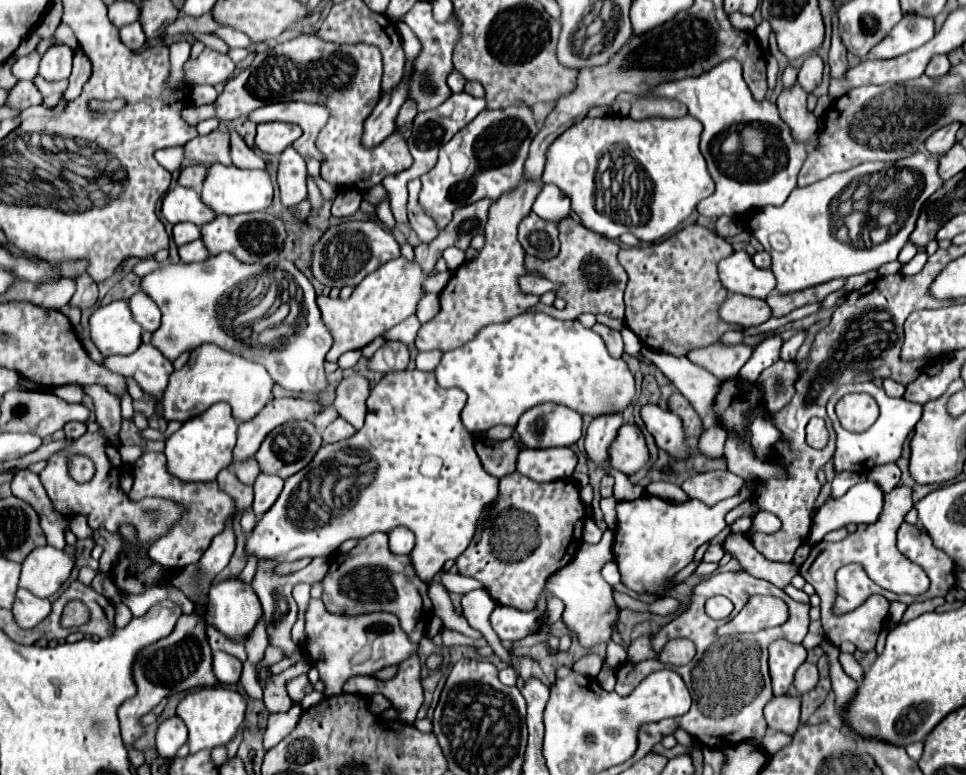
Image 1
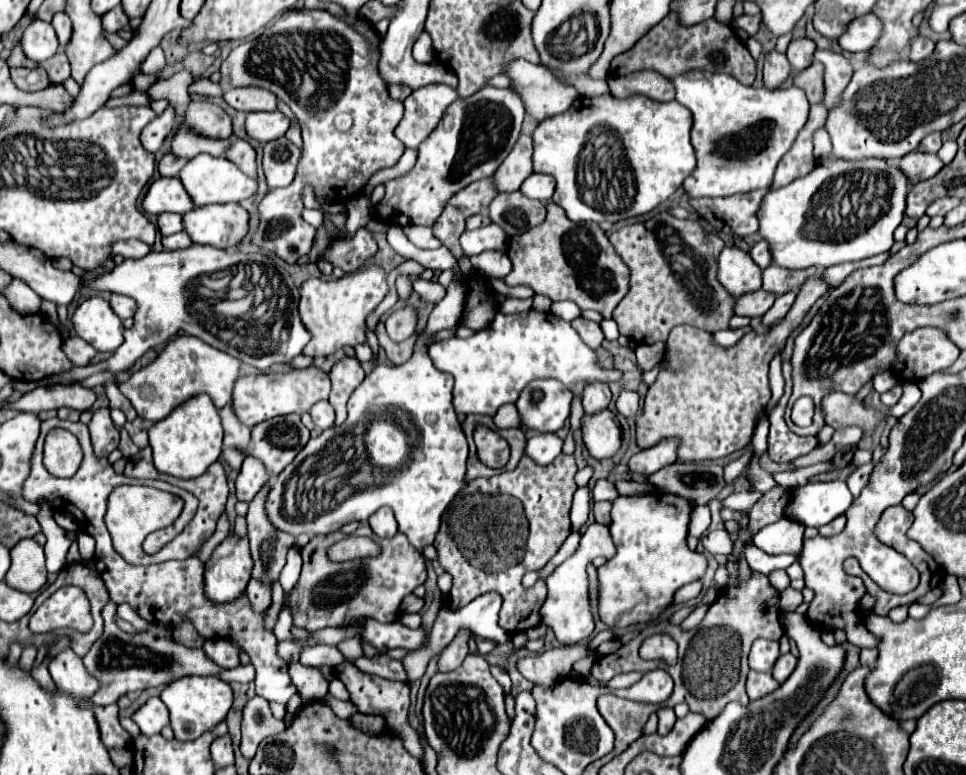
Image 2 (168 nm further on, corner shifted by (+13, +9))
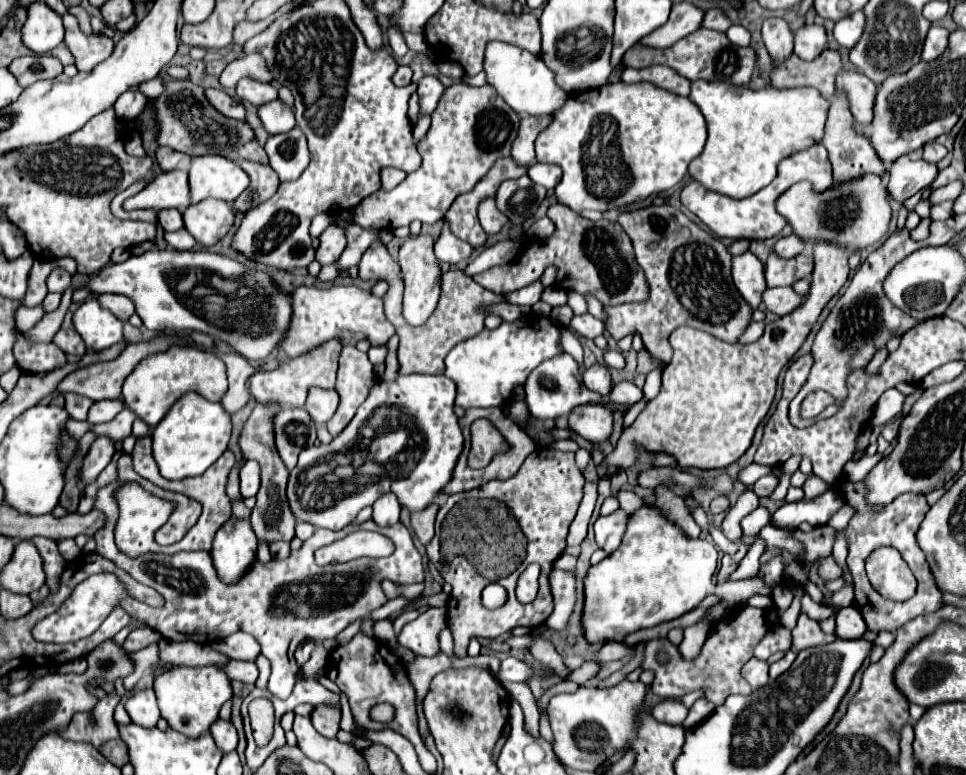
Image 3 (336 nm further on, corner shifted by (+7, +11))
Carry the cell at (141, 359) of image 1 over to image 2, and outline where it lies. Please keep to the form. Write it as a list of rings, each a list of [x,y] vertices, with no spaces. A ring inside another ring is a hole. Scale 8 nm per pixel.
[[[78,336],[64,340],[62,342],[62,350],[68,356],[68,360],[72,364],[76,364],[76,366],[86,366],[94,358],[94,354],[96,354],[96,350],[88,342],[78,338]]]

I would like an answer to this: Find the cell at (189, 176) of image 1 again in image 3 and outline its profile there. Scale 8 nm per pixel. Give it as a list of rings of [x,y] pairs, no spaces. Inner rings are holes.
[[[158,148],[156,160],[158,160],[158,164],[160,164],[160,168],[164,172],[170,172],[170,170],[182,168],[190,160],[190,156],[188,154],[182,154],[182,152],[176,152],[172,148]]]

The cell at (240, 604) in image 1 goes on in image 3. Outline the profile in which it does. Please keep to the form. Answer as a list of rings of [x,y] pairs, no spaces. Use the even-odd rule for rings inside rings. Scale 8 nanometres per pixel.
[[[230,518],[214,538],[214,546],[210,550],[214,568],[222,582],[234,584],[248,572],[248,566],[256,562],[258,552],[258,540],[252,532],[252,526],[248,520]]]

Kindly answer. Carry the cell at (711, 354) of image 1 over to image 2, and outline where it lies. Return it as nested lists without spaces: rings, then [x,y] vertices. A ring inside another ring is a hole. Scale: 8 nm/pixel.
[[[746,326],[746,328],[738,328],[738,330],[722,330],[722,332],[716,332],[714,334],[714,340],[720,344],[720,346],[734,346],[744,334],[748,334],[752,328]]]

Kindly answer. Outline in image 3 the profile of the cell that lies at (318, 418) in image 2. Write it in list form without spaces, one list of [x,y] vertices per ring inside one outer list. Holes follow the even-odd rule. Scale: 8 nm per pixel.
[[[310,388],[306,410],[316,424],[326,424],[334,416],[336,408],[338,408],[338,394],[334,390]]]

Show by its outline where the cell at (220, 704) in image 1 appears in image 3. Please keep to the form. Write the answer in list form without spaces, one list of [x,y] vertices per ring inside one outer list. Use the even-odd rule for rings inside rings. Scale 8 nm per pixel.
[[[178,666],[156,676],[154,692],[162,718],[166,718],[172,728],[190,738],[200,738],[218,720],[222,704],[232,698],[232,684],[230,678],[218,666]]]

